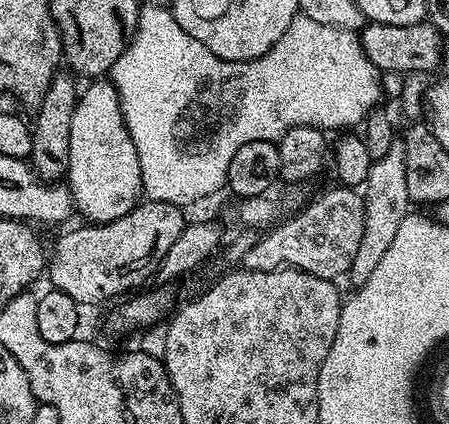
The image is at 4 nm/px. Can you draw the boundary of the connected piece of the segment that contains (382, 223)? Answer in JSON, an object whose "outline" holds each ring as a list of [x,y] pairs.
{"outline":[[[395,142],[383,158],[373,161],[363,185],[365,201],[365,221],[363,222],[363,238],[359,242],[359,250],[355,253],[355,262],[351,262],[347,280],[353,286],[359,286],[371,278],[375,266],[379,266],[383,254],[391,247],[395,234],[399,231],[403,218],[410,215],[411,201],[407,194],[407,166],[405,165],[404,143]]]}

